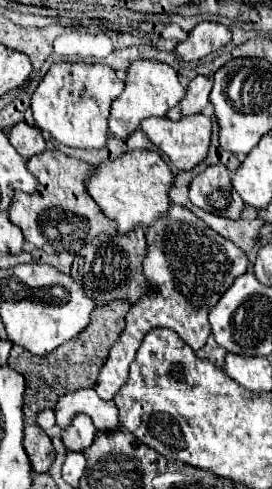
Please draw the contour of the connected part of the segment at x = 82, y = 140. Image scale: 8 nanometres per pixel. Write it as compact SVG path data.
M56 62L32 94L34 118L46 134L72 148L102 148L108 140L108 110L124 90L110 66L86 62Z

